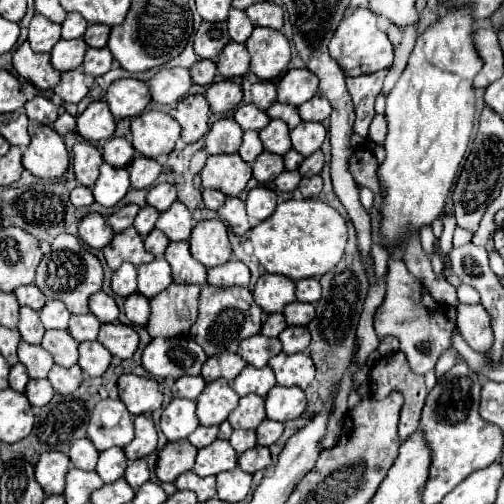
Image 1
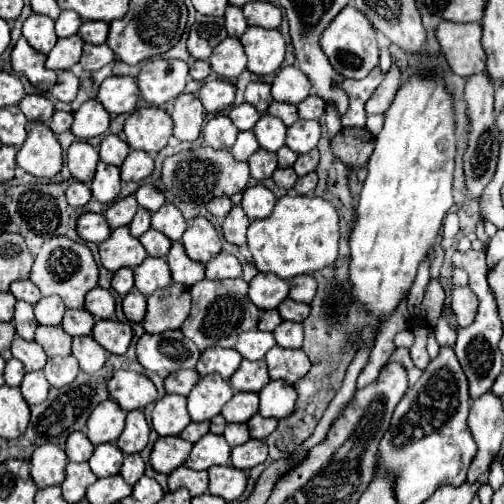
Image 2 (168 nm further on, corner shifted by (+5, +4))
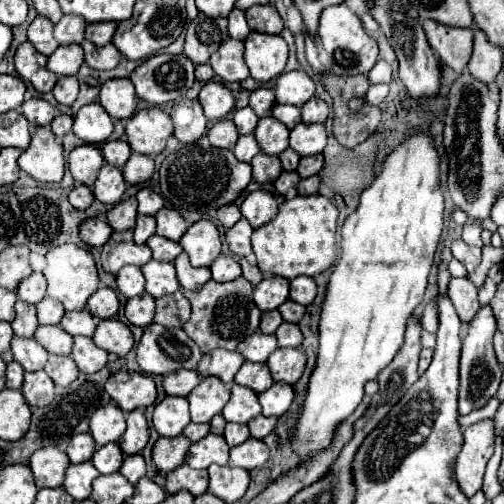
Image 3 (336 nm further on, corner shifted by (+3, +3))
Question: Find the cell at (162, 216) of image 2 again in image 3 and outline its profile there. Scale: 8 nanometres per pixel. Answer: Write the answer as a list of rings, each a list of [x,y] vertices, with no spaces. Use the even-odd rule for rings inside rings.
[[[163,207],[157,215],[157,235],[163,235],[171,241],[179,241],[183,237],[183,233],[187,231],[187,223],[185,219],[179,215],[179,211]]]

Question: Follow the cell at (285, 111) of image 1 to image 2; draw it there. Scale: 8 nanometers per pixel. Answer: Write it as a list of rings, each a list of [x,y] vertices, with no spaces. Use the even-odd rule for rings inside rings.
[[[273,102],[267,110],[267,114],[277,116],[285,122],[285,126],[291,126],[297,120],[297,108],[293,104],[281,104],[281,102]]]

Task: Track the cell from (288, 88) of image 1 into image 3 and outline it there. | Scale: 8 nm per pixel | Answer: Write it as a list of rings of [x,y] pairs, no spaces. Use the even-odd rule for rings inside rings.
[[[301,69],[287,71],[287,73],[281,73],[277,77],[275,95],[277,95],[277,103],[301,107],[303,103],[307,103],[315,95],[315,83]]]

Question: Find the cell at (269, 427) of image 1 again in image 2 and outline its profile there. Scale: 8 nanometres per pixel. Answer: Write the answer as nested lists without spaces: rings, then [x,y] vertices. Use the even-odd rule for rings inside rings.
[[[255,414],[255,416],[247,422],[247,426],[249,426],[251,438],[263,440],[263,438],[267,438],[267,436],[277,428],[277,418],[263,418],[261,414]],[[257,434],[261,434],[261,436],[257,436]]]

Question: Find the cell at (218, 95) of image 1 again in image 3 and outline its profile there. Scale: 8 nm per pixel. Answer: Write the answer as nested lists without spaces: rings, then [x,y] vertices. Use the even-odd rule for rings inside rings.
[[[209,81],[199,93],[199,103],[205,109],[207,119],[223,119],[235,109],[235,95],[223,83]]]

